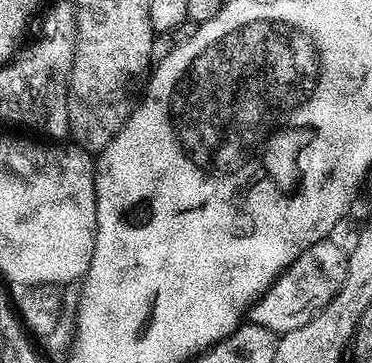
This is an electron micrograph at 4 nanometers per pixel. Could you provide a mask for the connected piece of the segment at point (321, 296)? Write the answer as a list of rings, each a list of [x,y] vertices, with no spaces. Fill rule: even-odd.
[[[325,240],[306,248],[294,264],[290,264],[276,277],[276,282],[268,286],[258,301],[250,308],[250,321],[262,324],[262,328],[270,328],[270,332],[282,335],[294,332],[294,328],[302,328],[302,324],[310,324],[310,320],[342,288],[346,280],[346,264],[348,256],[345,247],[340,247],[333,240]]]

